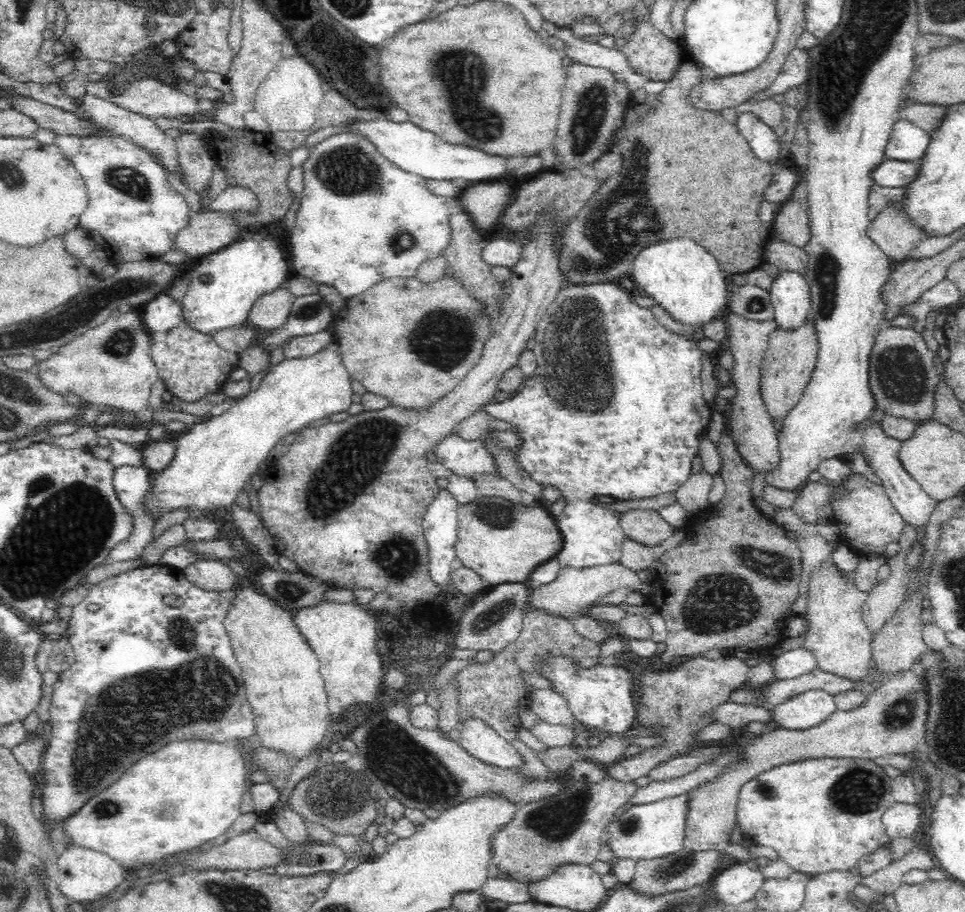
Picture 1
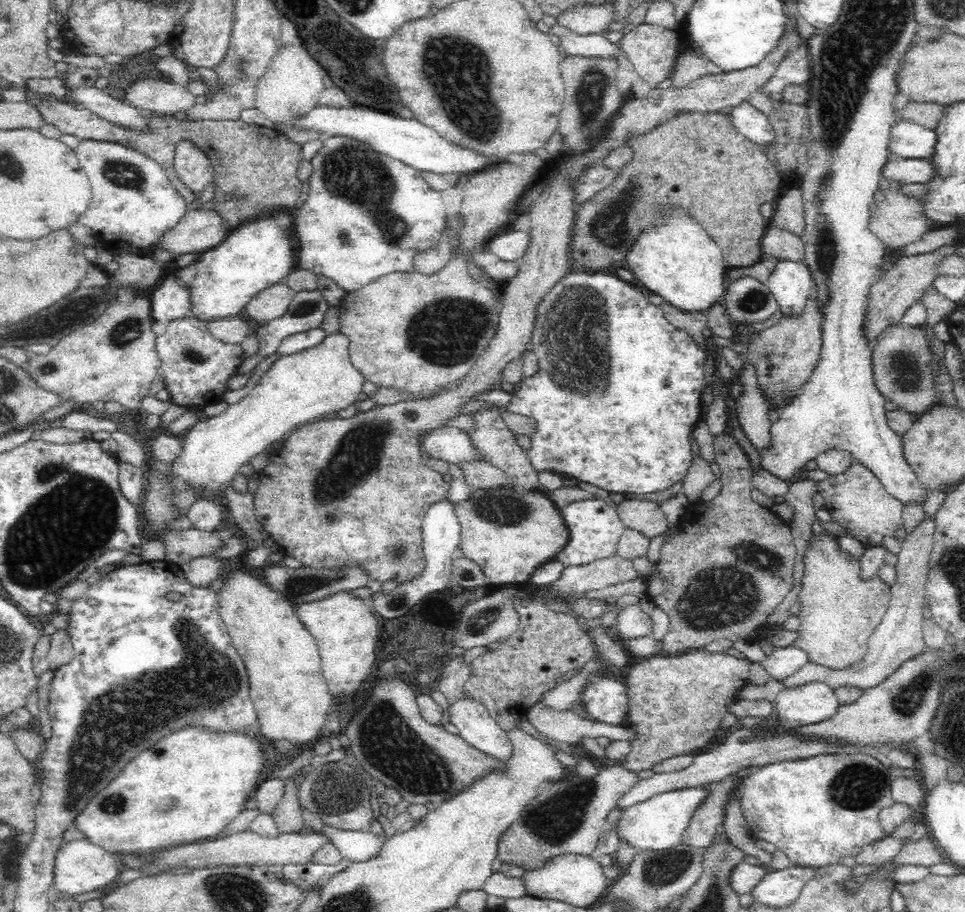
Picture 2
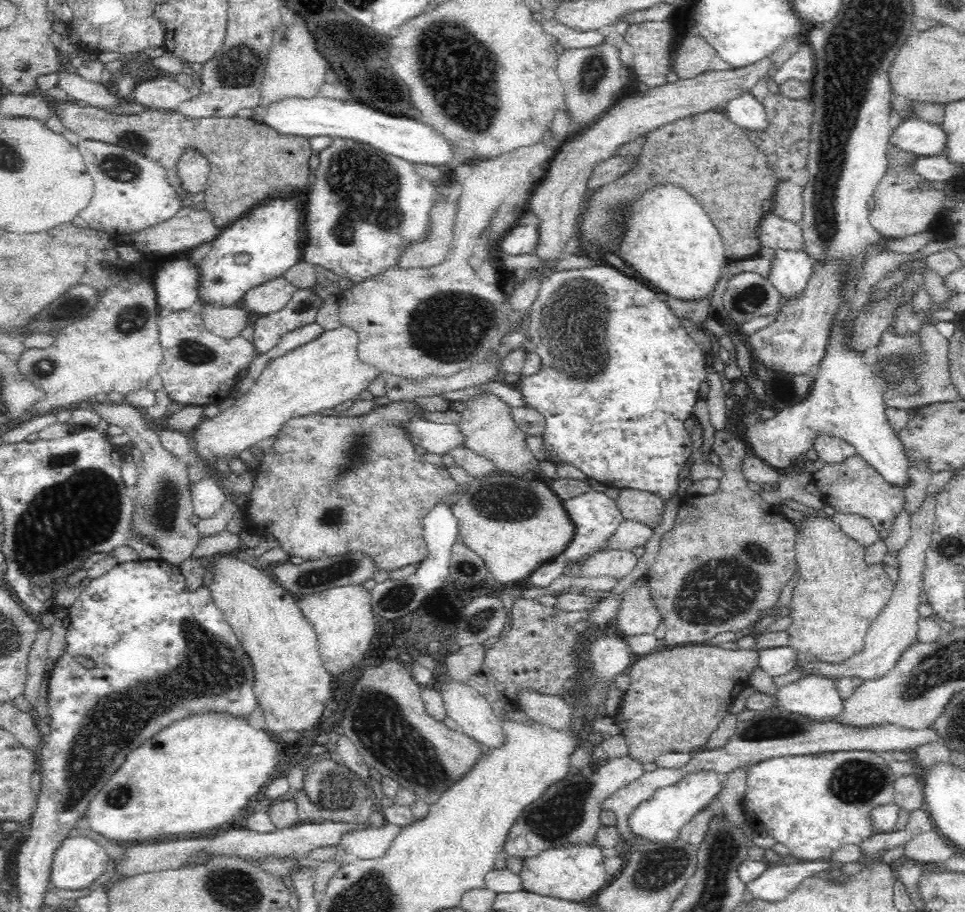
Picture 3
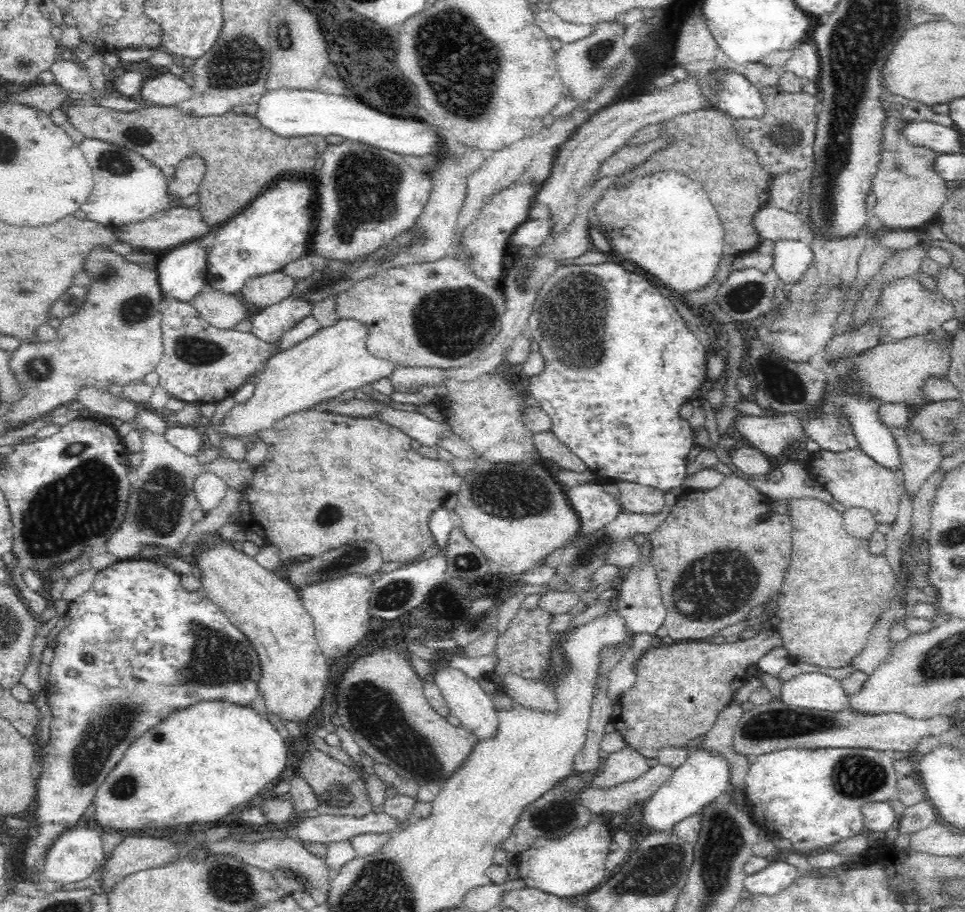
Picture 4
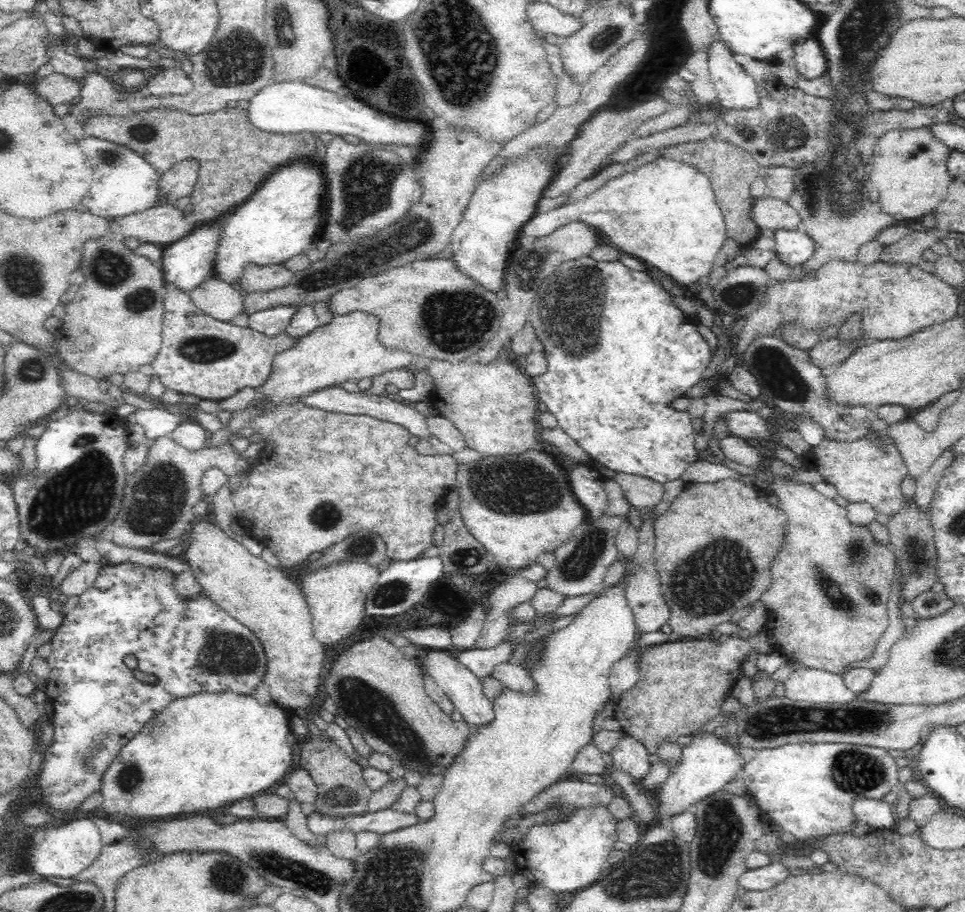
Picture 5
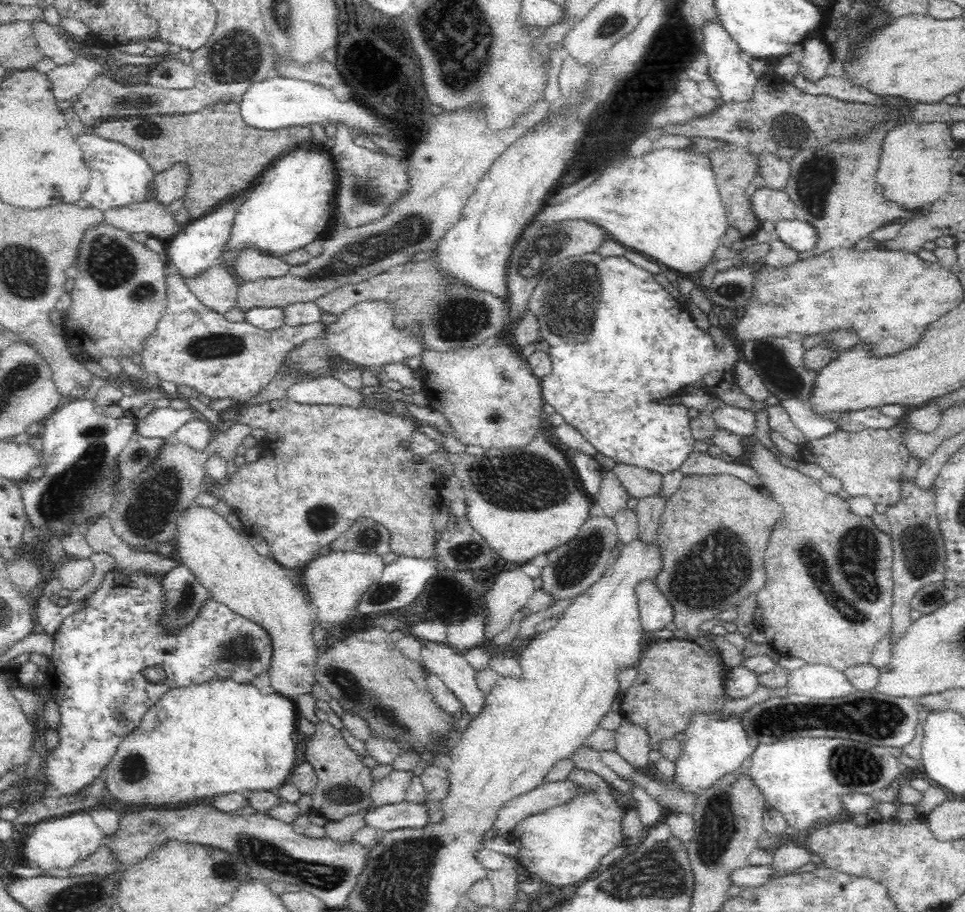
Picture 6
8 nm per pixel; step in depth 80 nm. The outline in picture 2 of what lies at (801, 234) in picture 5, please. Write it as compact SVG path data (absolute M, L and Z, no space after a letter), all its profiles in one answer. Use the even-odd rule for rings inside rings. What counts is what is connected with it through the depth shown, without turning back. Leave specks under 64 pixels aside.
M778 260L766 283L782 314L798 314L814 286L810 267L803 260Z

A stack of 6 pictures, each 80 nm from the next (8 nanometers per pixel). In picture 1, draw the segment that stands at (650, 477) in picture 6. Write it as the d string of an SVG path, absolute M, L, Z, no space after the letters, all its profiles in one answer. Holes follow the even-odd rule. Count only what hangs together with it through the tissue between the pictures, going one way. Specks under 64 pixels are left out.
M634 508L619 515L624 536L648 546L657 546L674 533L674 528L656 510Z

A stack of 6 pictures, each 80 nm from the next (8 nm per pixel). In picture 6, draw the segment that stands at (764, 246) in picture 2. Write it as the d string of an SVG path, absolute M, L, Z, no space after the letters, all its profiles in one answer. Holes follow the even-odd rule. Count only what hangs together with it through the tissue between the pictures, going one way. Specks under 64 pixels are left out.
M768 186L758 188L750 197L754 215L761 223L778 220L794 220L798 214L793 199L785 190L773 190Z

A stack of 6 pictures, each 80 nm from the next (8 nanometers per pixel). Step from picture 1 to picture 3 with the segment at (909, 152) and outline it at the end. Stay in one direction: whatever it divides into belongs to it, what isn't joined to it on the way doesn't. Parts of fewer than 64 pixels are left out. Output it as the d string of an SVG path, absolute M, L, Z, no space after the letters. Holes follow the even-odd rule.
M916 117L895 121L889 142L922 157L944 154L948 150L944 127Z

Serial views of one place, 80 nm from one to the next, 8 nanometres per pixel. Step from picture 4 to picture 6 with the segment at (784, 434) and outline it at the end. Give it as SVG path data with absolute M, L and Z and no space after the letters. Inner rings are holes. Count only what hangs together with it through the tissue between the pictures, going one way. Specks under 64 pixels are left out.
M716 406L710 416L715 425L725 428L737 435L752 436L756 432L756 417L750 410L742 410L733 406Z

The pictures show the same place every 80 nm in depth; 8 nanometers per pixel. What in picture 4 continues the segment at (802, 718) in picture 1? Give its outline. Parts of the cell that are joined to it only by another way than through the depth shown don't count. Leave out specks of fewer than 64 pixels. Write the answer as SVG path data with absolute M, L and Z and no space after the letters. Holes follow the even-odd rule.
M802 672L788 682L781 683L779 699L786 705L840 712L851 706L842 683L822 672Z

